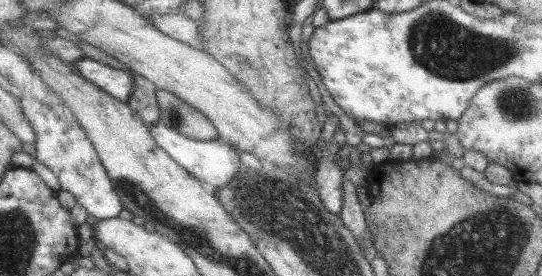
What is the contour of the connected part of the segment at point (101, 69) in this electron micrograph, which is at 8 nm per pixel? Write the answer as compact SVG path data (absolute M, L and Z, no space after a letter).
M83 58L75 62L78 72L90 79L97 87L102 87L109 95L124 102L129 101L134 88L134 74L132 71L115 68L101 63L99 60Z

